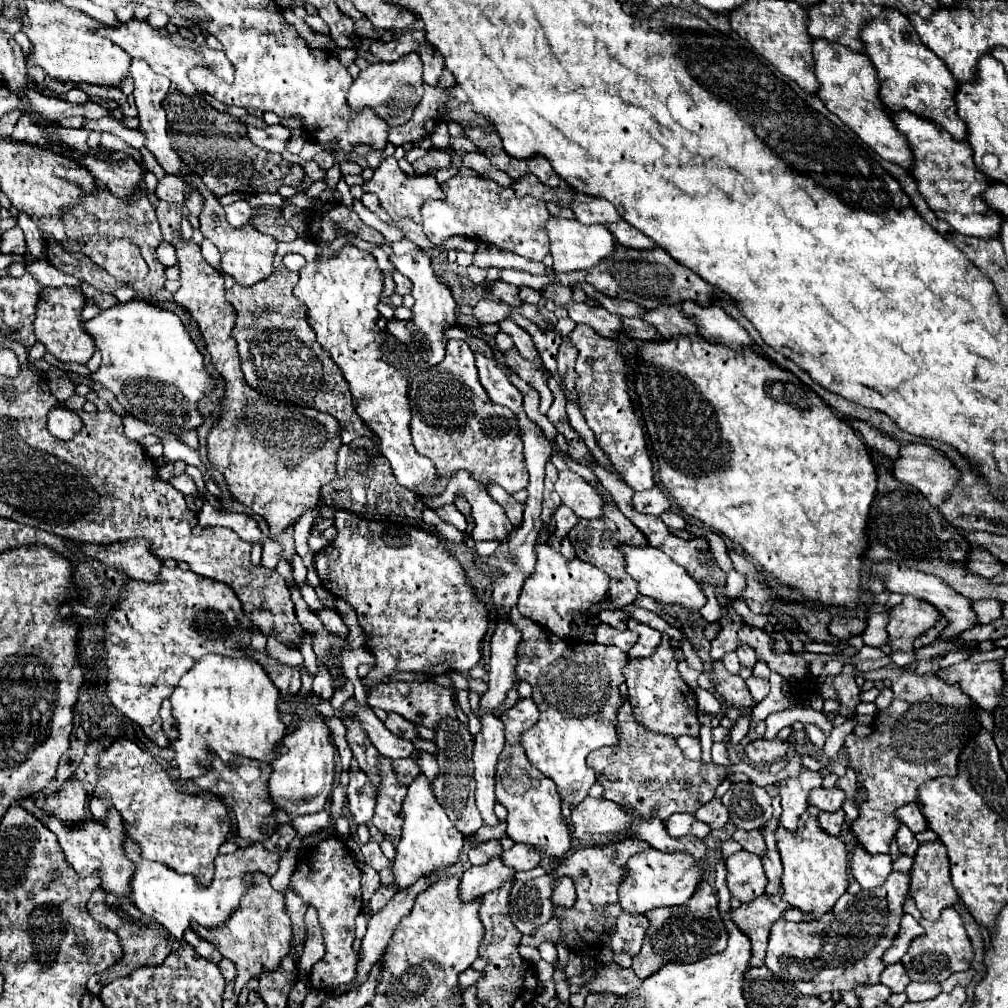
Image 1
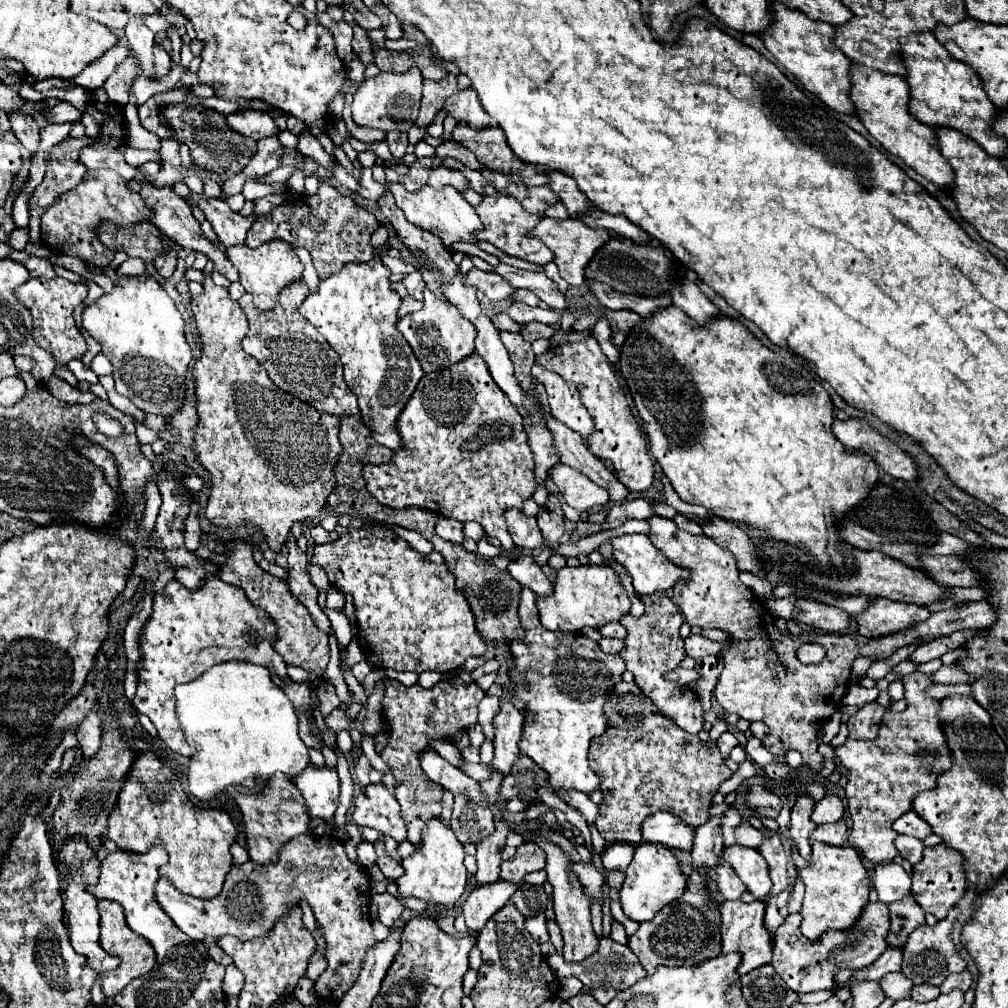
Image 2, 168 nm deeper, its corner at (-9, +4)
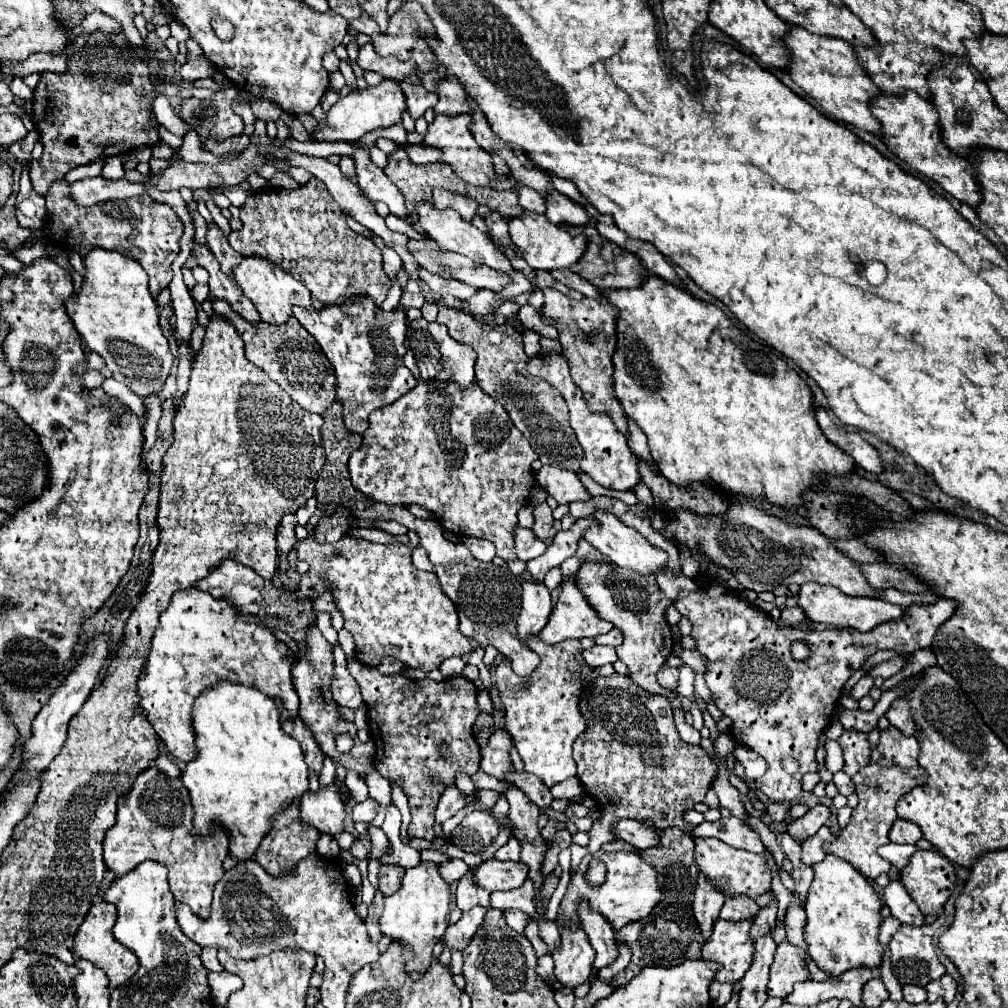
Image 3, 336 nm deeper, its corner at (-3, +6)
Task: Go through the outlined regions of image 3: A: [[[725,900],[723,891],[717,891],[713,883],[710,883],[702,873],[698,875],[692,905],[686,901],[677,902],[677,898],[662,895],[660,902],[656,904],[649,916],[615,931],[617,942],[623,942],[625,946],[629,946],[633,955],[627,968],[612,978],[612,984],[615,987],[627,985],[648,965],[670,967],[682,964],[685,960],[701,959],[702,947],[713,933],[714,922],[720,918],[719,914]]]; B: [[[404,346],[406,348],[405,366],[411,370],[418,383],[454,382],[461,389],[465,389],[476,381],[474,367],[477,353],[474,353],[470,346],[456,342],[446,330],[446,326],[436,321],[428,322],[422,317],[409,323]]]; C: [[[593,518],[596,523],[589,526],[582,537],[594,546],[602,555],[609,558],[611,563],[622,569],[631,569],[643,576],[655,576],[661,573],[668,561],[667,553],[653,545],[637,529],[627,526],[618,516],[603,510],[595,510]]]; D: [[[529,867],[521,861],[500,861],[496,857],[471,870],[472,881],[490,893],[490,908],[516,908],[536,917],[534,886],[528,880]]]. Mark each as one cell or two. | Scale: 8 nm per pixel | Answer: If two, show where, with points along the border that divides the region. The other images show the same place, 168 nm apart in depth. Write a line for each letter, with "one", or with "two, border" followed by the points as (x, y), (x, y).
A: two, border (692, 905), (692, 915), (704, 942)
B: one
C: one
D: two, border (527, 879), (515, 889), (495, 890), (490, 893)

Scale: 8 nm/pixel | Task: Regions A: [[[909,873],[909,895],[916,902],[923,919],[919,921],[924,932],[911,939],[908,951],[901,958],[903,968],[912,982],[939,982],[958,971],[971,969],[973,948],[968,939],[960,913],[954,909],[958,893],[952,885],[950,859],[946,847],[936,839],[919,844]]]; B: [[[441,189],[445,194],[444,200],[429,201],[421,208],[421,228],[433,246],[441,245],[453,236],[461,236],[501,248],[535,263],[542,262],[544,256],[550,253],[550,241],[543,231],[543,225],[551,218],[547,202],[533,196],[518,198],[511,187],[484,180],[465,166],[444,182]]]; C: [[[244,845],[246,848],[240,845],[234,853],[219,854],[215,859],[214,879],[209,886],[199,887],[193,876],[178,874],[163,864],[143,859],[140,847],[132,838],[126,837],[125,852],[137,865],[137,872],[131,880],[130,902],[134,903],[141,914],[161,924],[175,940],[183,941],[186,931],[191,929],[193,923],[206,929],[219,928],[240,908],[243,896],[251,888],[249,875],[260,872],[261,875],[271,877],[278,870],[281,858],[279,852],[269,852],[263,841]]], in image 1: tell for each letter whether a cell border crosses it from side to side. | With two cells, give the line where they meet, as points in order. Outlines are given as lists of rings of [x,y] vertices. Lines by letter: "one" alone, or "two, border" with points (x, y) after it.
A: two, border (953, 907), (946, 907), (937, 919), (923, 919)
B: one
C: one

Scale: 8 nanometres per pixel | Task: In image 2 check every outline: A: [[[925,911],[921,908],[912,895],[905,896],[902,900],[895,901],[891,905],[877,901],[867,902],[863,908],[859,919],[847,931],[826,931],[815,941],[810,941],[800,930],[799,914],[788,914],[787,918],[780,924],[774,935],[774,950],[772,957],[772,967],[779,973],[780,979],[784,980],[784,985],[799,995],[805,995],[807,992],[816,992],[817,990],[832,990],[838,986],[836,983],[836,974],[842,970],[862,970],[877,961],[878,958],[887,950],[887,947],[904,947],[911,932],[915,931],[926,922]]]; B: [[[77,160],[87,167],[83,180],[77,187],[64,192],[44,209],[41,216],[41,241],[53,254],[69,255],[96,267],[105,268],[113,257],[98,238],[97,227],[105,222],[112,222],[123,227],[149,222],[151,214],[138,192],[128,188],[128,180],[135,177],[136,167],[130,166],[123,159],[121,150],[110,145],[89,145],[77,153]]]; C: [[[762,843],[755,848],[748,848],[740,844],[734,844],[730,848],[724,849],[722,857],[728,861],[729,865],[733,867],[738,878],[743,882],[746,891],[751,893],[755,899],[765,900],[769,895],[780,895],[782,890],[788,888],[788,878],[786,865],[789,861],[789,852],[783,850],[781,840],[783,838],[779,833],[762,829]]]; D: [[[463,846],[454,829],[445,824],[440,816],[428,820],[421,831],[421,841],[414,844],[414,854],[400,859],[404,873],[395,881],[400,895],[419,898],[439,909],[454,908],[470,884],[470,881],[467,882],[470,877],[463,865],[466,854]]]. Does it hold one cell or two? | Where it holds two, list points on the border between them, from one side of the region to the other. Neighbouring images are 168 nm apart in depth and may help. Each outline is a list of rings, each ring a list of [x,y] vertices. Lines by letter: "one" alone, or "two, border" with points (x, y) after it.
A: two, border (889, 905), (890, 927), (886, 935), (888, 946)
B: two, border (88, 169), (100, 167), (114, 169), (127, 180)
C: two, border (755, 849), (766, 862), (771, 882), (770, 894)
D: one

